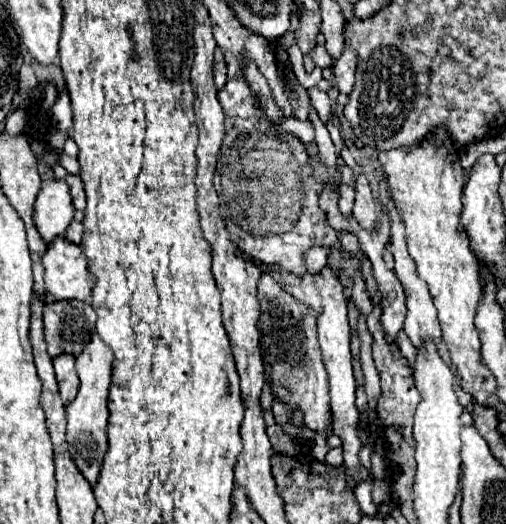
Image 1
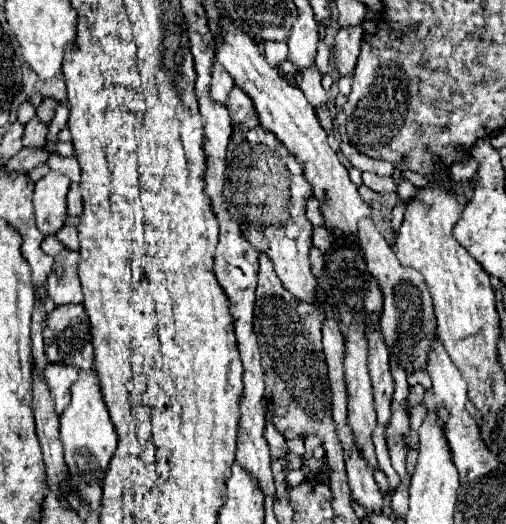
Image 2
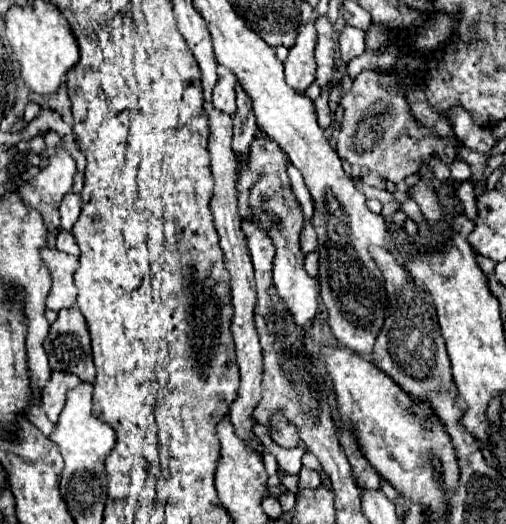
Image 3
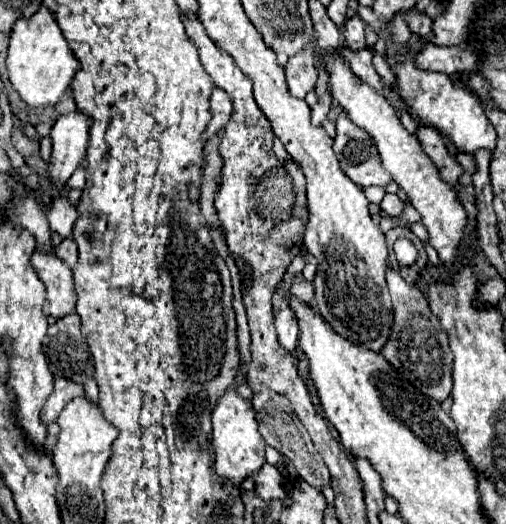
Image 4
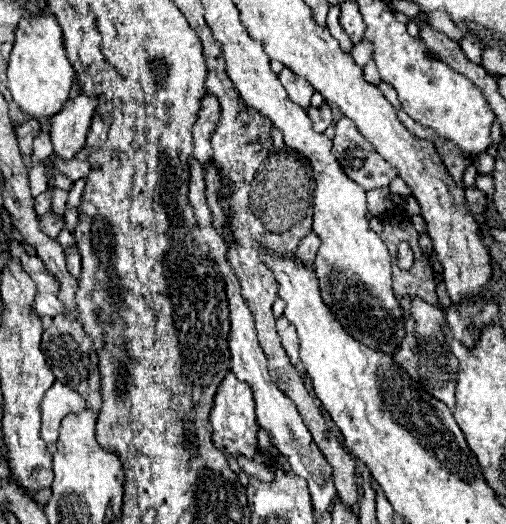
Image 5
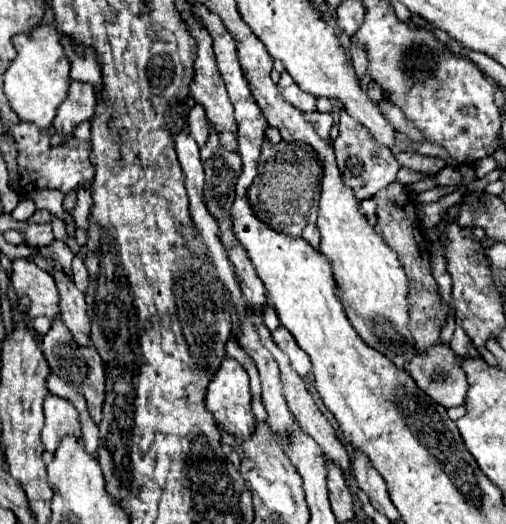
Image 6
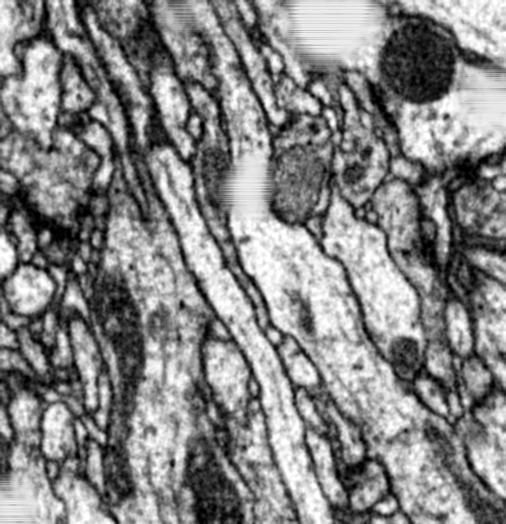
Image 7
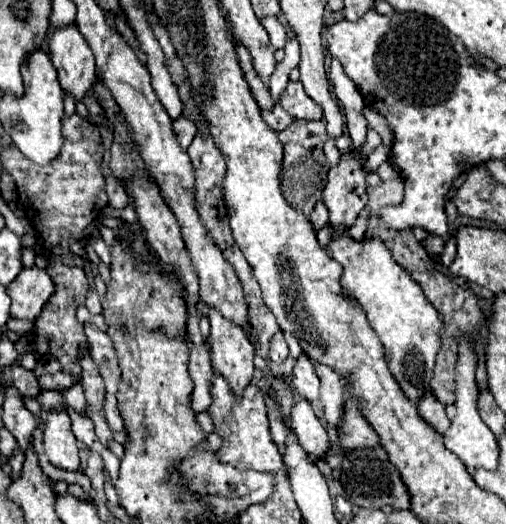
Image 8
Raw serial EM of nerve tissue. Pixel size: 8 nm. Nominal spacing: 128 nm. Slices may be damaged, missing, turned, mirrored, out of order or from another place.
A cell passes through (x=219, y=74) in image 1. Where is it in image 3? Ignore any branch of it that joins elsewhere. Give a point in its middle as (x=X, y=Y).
(x=225, y=93)

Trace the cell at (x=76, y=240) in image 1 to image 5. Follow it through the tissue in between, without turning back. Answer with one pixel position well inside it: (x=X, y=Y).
(x=73, y=256)

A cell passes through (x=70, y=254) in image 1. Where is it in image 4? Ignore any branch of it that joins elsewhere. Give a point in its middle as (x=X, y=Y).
(x=61, y=296)

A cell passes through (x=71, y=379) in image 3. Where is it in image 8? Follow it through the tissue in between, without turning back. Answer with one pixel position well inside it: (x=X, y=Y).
(x=62, y=447)

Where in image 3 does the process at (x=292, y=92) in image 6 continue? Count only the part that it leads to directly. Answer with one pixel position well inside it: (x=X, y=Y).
(x=300, y=69)

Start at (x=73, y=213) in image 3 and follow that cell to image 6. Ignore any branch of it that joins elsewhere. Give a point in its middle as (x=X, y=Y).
(x=40, y=235)

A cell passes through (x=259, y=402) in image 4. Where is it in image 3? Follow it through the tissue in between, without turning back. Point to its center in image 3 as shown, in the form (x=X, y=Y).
(x=285, y=435)

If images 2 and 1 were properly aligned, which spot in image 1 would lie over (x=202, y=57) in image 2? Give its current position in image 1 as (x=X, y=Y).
(x=202, y=57)

